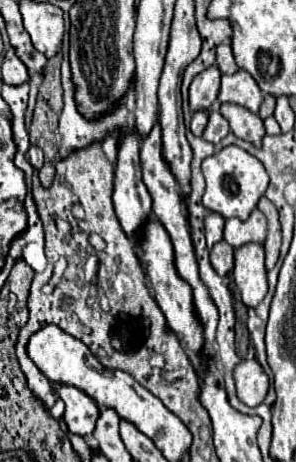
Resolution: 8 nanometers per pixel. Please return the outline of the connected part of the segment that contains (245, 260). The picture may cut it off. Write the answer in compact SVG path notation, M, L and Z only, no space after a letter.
M247 242L235 250L233 278L245 306L257 306L267 294L267 276L263 262L263 246L257 242Z

